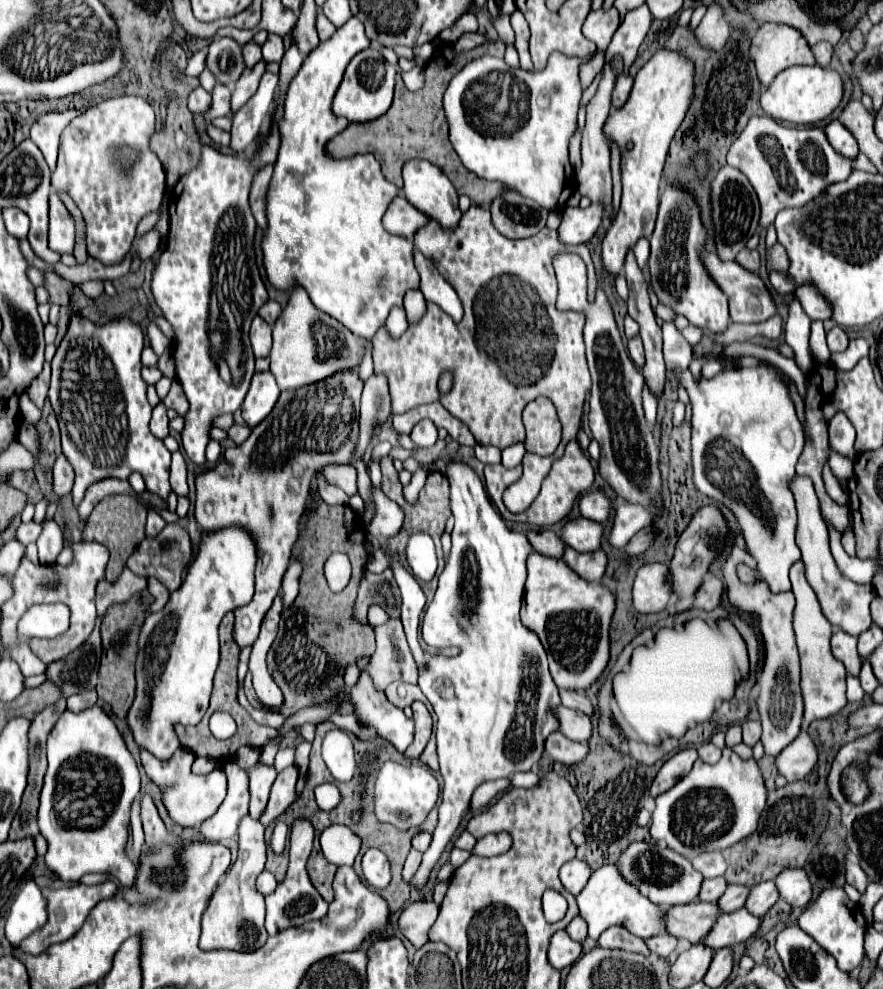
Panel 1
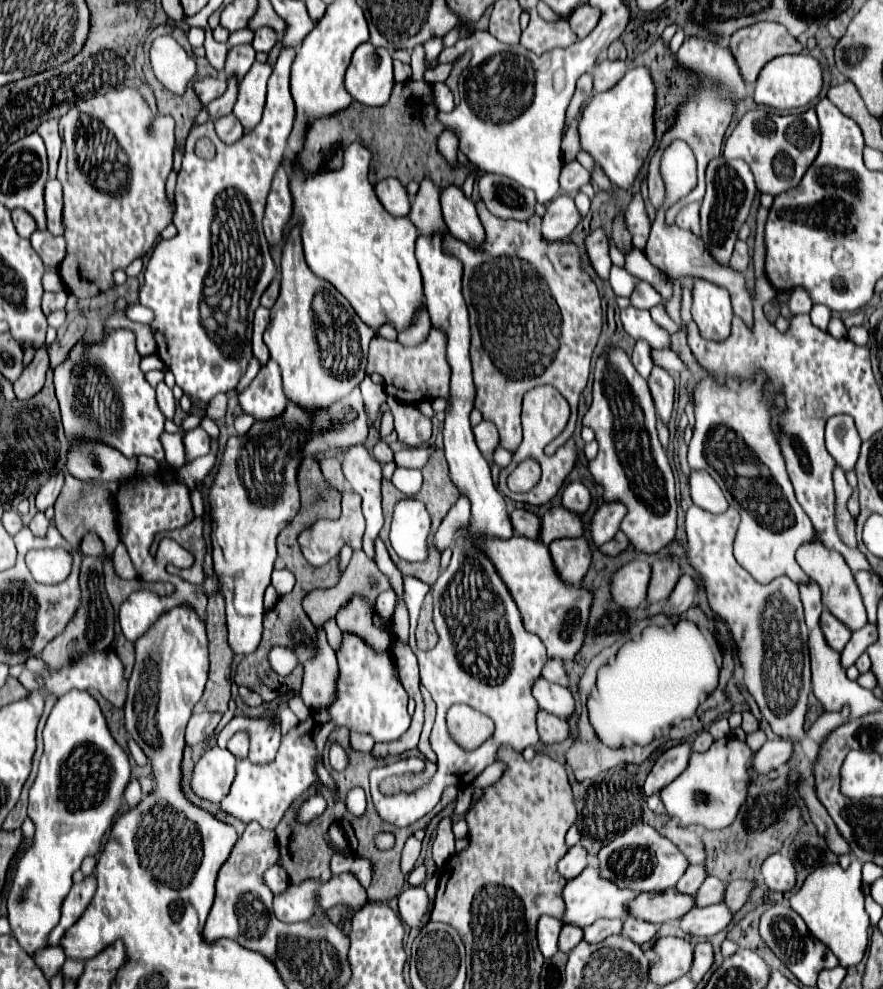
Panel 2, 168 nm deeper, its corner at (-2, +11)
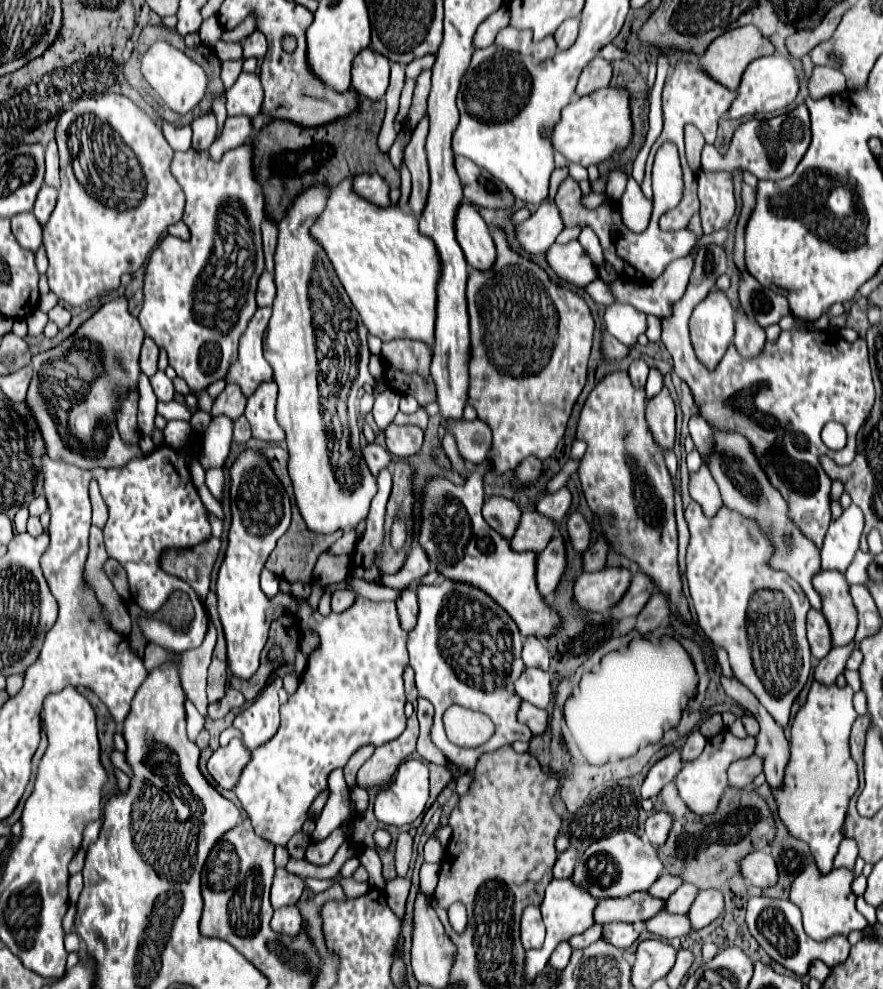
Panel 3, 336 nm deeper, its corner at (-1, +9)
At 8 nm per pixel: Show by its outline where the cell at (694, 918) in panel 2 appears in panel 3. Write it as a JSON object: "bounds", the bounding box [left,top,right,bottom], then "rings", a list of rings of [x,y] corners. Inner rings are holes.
{"bounds":[647,911,693,939],"rings":[[[661,911],[657,917],[653,917],[653,921],[647,921],[647,931],[663,939],[675,939],[675,937],[685,937],[693,933],[693,927],[687,915]]]}

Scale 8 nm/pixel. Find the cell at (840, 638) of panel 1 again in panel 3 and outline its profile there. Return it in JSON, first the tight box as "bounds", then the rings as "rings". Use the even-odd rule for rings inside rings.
{"bounds":[807,609,833,659],"rings":[[[809,609],[807,613],[807,639],[811,645],[811,653],[817,659],[823,659],[833,647],[829,623],[817,609]]]}

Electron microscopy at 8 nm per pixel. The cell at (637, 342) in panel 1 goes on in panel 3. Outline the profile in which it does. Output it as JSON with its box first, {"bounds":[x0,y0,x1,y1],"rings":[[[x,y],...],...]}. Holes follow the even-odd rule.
{"bounds":[629,359,649,387],"rings":[[[633,359],[629,365],[629,375],[635,387],[645,387],[647,381],[647,373],[649,373],[649,365],[643,359]]]}

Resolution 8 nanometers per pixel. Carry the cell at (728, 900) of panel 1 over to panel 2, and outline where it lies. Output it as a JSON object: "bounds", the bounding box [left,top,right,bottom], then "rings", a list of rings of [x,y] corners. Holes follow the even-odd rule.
{"bounds":[694,877,726,907],"rings":[[[708,877],[702,883],[702,887],[698,889],[698,893],[694,895],[694,905],[696,907],[706,907],[706,905],[720,903],[722,897],[724,897],[724,889],[726,889],[726,883],[722,883],[716,877]]]}

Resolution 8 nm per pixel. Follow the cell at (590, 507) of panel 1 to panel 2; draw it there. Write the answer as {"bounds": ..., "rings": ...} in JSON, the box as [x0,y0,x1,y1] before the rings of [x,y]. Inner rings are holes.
{"bounds":[562,481,590,515],"rings":[[[572,481],[562,493],[562,507],[582,515],[590,505],[590,493],[580,481]]]}

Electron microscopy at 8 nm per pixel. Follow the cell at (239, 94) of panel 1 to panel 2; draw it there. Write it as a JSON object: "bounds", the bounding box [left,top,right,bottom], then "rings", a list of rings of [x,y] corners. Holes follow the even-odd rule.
{"bounds":[206,77,238,121],"rings":[[[232,77],[228,81],[226,93],[206,105],[206,111],[208,111],[210,121],[216,121],[216,119],[220,119],[224,115],[230,115],[232,113],[232,107],[234,107],[234,101],[236,101],[236,95],[238,95],[238,81]]]}

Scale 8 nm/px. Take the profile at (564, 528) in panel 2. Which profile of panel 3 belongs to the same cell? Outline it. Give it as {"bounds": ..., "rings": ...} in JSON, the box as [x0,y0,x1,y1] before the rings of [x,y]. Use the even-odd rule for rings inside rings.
{"bounds":[511,511,557,551],"rings":[[[533,511],[533,513],[523,513],[521,523],[517,527],[517,533],[511,539],[513,549],[517,551],[543,551],[551,537],[555,535],[557,525],[549,517]]]}

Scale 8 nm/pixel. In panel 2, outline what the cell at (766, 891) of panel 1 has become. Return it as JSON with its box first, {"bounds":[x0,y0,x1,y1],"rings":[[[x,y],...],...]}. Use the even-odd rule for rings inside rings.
{"bounds":[724,881,754,911],"rings":[[[732,881],[732,883],[728,883],[728,887],[724,891],[724,903],[730,907],[730,911],[738,911],[746,903],[752,887],[754,887],[752,881]]]}

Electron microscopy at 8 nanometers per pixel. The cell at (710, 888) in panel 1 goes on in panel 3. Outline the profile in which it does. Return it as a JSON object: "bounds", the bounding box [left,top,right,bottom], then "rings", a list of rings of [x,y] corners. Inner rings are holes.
{"bounds":[649,873,683,899],"rings":[[[663,873],[657,879],[657,885],[653,885],[653,889],[649,889],[649,893],[653,893],[655,897],[661,897],[661,899],[669,899],[681,885],[683,885],[681,877],[673,877],[669,873]]]}

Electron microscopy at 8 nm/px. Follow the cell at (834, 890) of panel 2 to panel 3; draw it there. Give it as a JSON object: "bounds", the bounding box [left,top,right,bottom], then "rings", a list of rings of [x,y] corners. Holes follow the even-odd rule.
{"bounds":[791,857,867,941],"rings":[[[857,857],[857,863],[853,869],[833,869],[831,873],[823,875],[817,865],[809,865],[809,869],[803,869],[797,879],[791,885],[791,901],[801,909],[805,933],[813,937],[815,941],[827,941],[835,935],[849,937],[851,931],[863,931],[867,927],[865,917],[855,909],[857,895],[851,889],[851,883],[855,877],[861,875],[865,861]]]}

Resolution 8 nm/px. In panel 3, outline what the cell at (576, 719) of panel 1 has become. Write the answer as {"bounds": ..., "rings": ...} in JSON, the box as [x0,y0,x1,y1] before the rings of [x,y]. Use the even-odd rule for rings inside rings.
{"bounds":[515,669,553,709],"rings":[[[525,669],[515,683],[515,691],[523,701],[529,701],[539,709],[547,709],[553,699],[551,677],[541,669]]]}

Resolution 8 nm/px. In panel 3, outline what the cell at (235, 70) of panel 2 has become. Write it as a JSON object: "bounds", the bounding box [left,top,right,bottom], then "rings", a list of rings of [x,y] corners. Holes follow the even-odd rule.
{"bounds":[221,59,243,89],"rings":[[[243,59],[223,61],[221,63],[221,79],[225,83],[225,89],[229,89],[237,81],[237,77],[239,77],[241,71],[243,71]]]}

